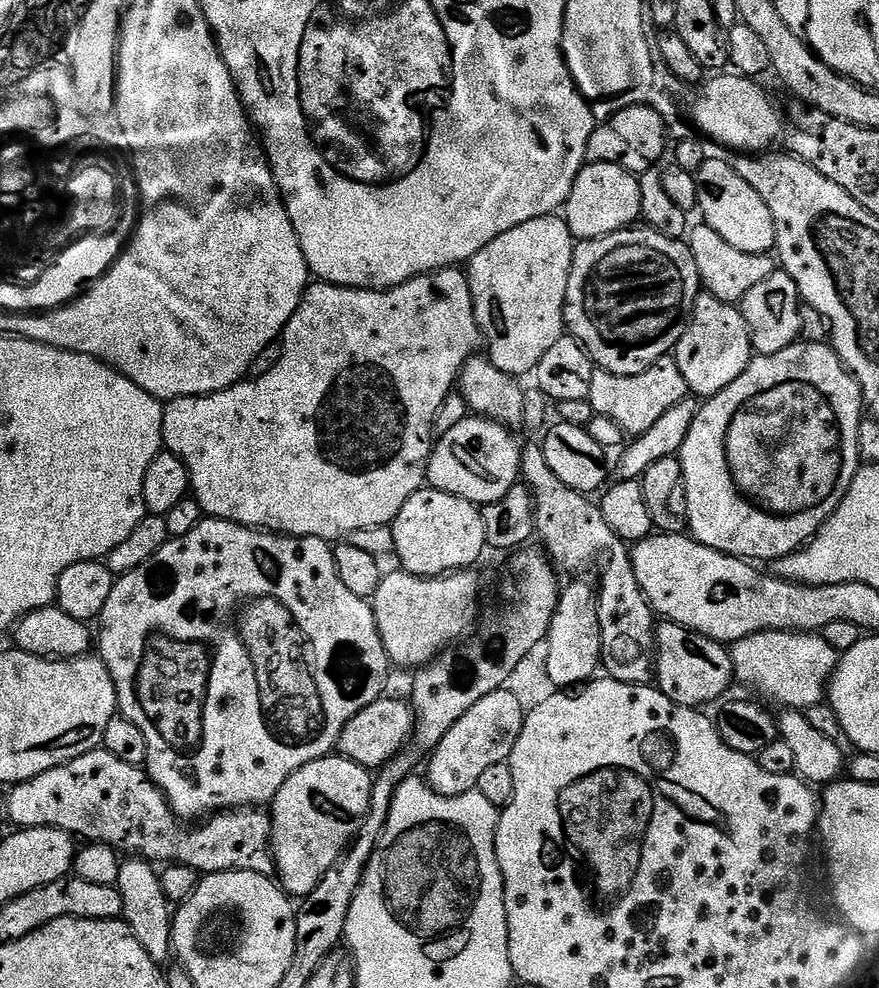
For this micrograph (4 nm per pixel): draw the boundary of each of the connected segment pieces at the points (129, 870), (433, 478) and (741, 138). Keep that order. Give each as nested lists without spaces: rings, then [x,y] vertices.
[[[128,858],[121,863],[120,873],[115,882],[115,888],[122,894],[122,906],[125,924],[130,926],[134,938],[142,942],[142,950],[150,954],[150,958],[157,964],[164,966],[173,955],[172,947],[172,918],[174,915],[173,905],[164,892],[158,872],[153,865],[143,858]]]
[[[475,414],[469,415],[468,419],[458,422],[454,430],[446,430],[435,441],[432,456],[428,459],[427,483],[440,492],[454,494],[477,506],[498,502],[498,498],[502,498],[502,494],[509,492],[521,479],[522,444],[519,444],[511,434],[513,433],[507,427],[495,420]]]
[[[728,74],[713,75],[716,76],[713,80],[705,79],[699,85],[701,88],[688,100],[687,119],[697,133],[705,132],[700,134],[724,148],[736,148],[732,150],[743,150],[748,154],[760,154],[771,149],[768,147],[782,136],[780,112],[775,102],[755,79],[739,74],[724,75]]]

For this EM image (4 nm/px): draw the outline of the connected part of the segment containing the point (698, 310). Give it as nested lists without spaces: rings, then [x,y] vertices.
[[[701,294],[696,298],[692,319],[674,349],[674,359],[682,378],[686,378],[688,391],[696,398],[717,396],[734,378],[748,369],[754,349],[743,311],[737,305]]]

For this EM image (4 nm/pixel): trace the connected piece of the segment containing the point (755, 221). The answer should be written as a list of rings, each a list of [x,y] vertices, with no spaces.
[[[705,159],[704,165],[694,173],[698,186],[698,212],[701,212],[703,223],[708,224],[730,246],[738,246],[738,250],[746,250],[746,254],[771,253],[776,247],[774,234],[774,218],[770,218],[770,210],[762,198],[758,198],[758,190],[746,182],[746,178],[738,178],[731,163],[725,160]]]

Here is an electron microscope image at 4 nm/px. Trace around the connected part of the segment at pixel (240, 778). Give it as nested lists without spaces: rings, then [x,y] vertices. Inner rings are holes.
[[[205,518],[198,526],[194,526],[194,530],[190,530],[190,534],[169,539],[162,550],[150,558],[150,562],[119,577],[110,598],[106,598],[106,606],[98,617],[99,659],[110,670],[110,678],[116,687],[119,715],[138,726],[145,735],[148,775],[181,821],[196,822],[229,810],[271,805],[278,790],[282,790],[286,778],[310,762],[333,755],[346,722],[350,722],[358,710],[370,706],[385,695],[390,661],[371,603],[365,597],[350,594],[350,590],[342,586],[332,549],[333,545],[329,541],[313,536],[286,536],[247,528],[245,524],[236,524],[233,520]]]

